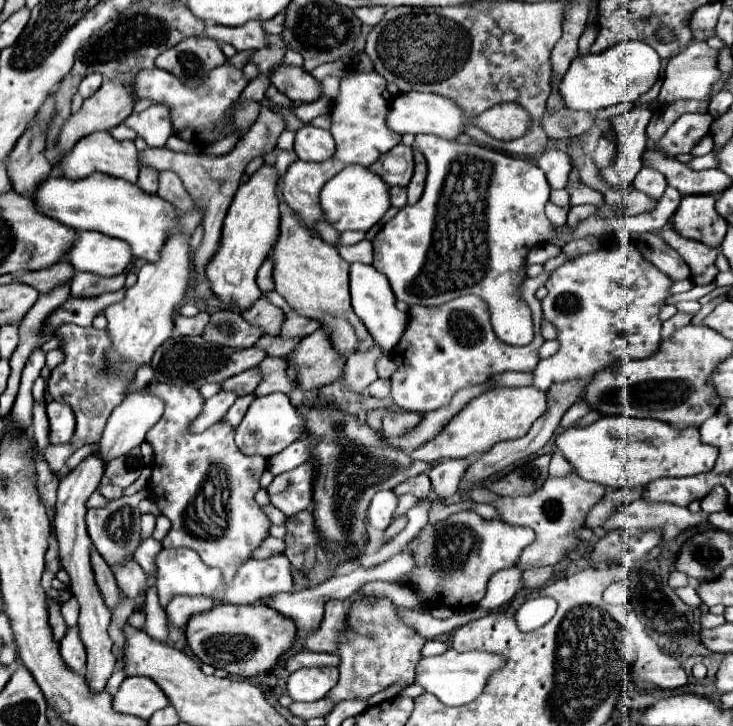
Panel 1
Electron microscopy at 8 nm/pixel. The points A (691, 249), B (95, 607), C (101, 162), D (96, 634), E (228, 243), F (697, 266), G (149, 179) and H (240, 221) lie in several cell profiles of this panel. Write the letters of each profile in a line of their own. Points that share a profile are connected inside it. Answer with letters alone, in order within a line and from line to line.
A F
B D
C
E H
G

